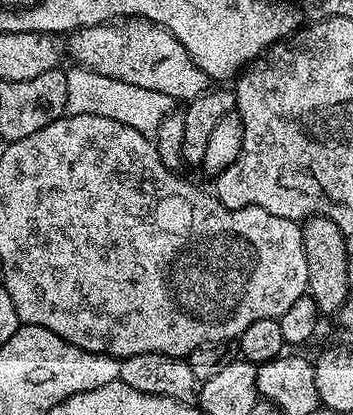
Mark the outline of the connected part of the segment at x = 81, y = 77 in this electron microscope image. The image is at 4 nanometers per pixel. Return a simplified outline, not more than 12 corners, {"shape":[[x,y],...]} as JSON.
{"shape":[[66,72],[68,116],[96,114],[153,137],[175,111],[157,90]]}

